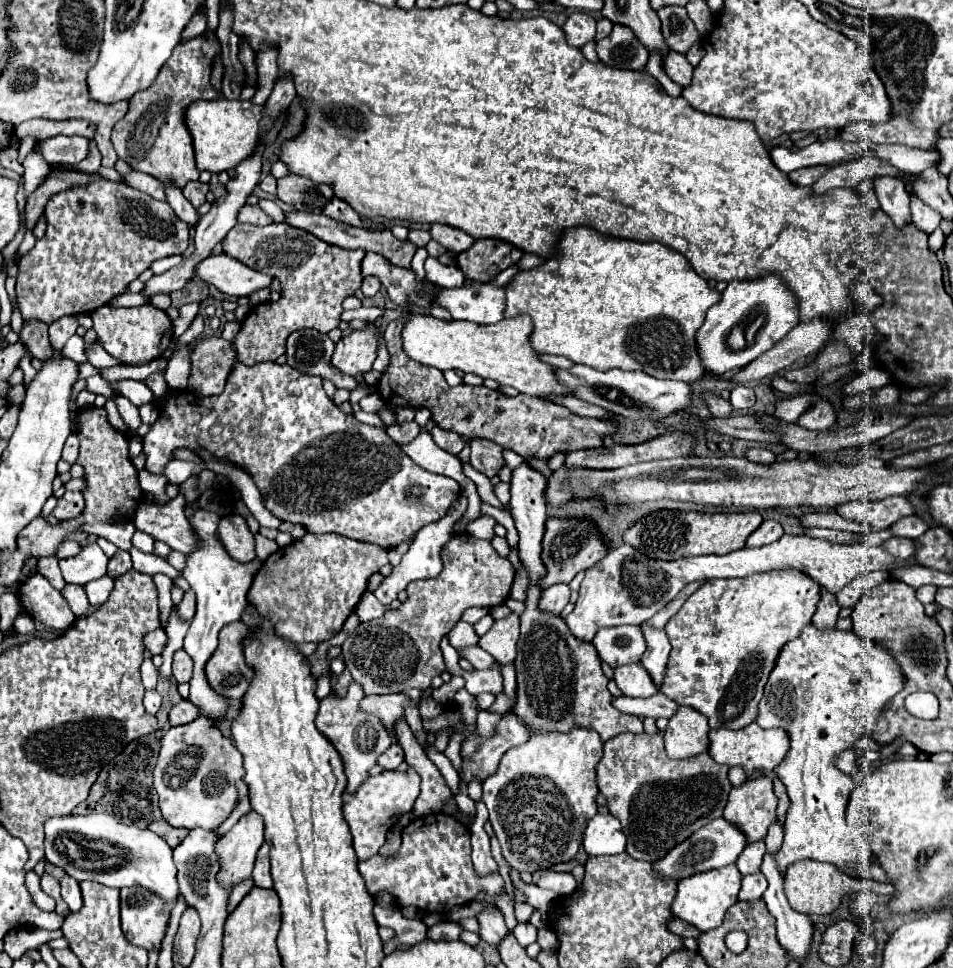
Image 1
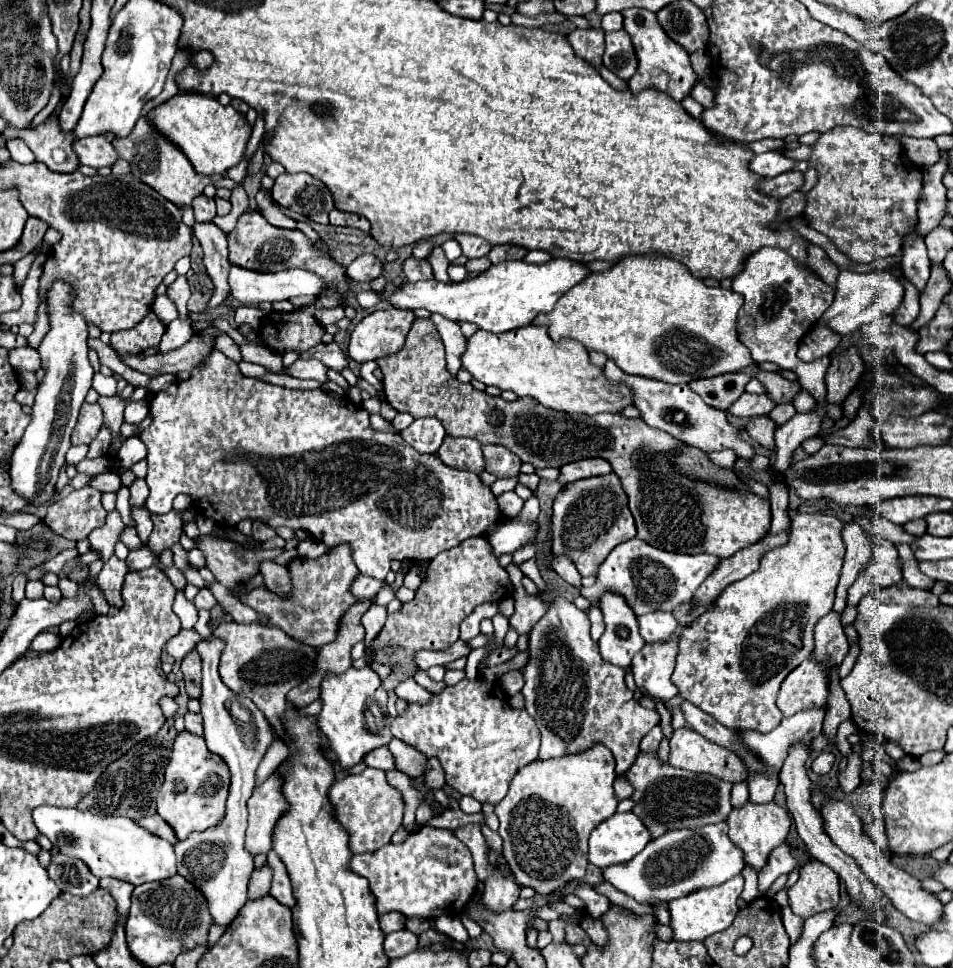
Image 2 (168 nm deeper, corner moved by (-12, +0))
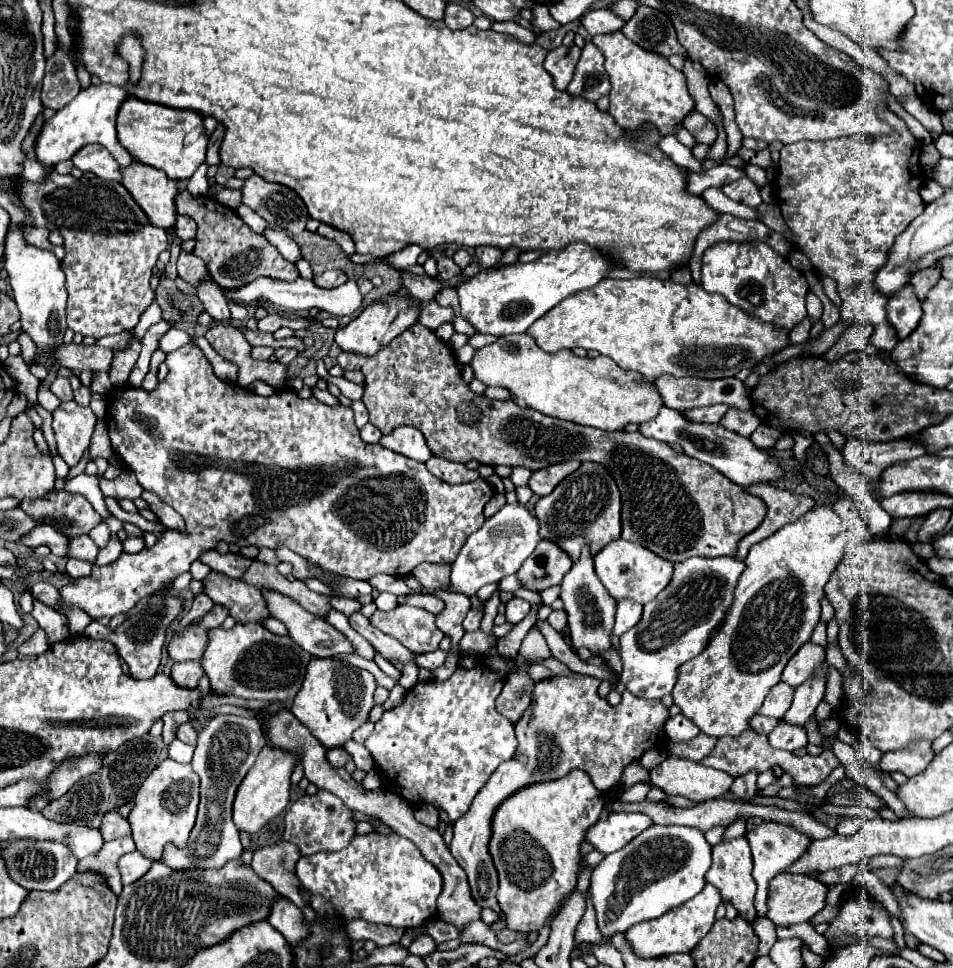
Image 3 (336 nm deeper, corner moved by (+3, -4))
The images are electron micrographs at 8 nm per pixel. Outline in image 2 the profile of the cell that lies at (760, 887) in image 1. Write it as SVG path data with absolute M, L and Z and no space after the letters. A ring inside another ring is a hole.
M785 842L779 844L779 846L769 854L767 866L759 872L759 890L767 890L777 876L781 876L781 874L791 874L791 872L797 868L799 862L801 862L801 860L793 854L793 850L791 850L789 844L785 844Z

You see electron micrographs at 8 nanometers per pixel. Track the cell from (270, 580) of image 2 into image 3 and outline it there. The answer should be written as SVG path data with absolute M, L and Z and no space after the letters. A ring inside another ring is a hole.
M260 588L260 592L264 594L264 600L266 600L266 606L268 606L268 612L270 616L278 618L280 622L286 624L288 628L288 634L290 638L300 644L300 648L304 648L306 652L310 652L312 656L318 656L318 658L330 658L330 656L336 656L336 654L342 654L342 652L352 652L352 644L348 642L348 638L338 632L334 626L330 626L326 620L320 620L318 616L312 616L308 614L296 600L288 598L288 596L282 596L280 592L274 592L270 588Z

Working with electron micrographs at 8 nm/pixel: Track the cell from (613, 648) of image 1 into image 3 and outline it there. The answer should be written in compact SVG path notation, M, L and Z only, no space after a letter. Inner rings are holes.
M588 548L582 552L580 560L572 566L568 576L562 580L562 592L560 598L564 600L564 610L568 612L568 624L574 648L588 648L594 656L600 656L606 650L612 650L612 628L614 628L614 612L616 612L616 600L608 594L604 584L594 572L594 564L590 558Z

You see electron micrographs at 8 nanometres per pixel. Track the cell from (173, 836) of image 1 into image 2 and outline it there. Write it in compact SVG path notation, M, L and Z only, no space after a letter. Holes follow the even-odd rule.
M159 814L139 818L139 820L135 820L135 824L139 824L141 828L147 828L147 832L151 830L151 834L155 834L155 836L159 836L159 838L163 838L163 840L169 840L171 844L177 844L177 838L175 838L173 830L161 820Z

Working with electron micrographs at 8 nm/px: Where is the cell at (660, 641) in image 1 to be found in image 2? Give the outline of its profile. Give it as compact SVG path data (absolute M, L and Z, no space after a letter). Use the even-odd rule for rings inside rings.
M647 612L643 616L637 616L637 622L645 642L665 642L677 628L671 612Z

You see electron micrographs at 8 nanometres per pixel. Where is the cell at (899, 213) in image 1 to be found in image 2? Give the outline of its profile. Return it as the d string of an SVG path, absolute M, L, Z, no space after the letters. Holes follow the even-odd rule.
M915 230L905 236L903 240L903 260L901 268L907 276L907 280L919 290L919 294L925 290L925 284L929 280L929 256L925 248L925 240L915 234Z

